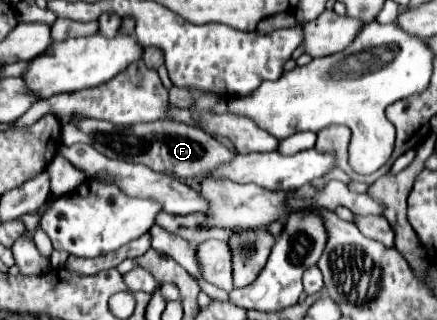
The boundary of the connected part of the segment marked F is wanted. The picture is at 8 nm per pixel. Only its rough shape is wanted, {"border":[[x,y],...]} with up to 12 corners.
{"border":[[179,121],[63,125],[63,145],[193,179],[235,157]]}

